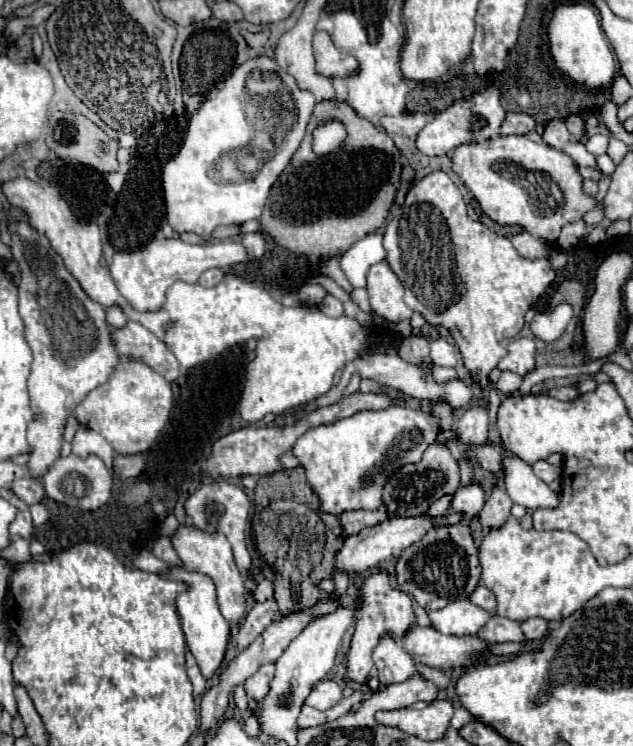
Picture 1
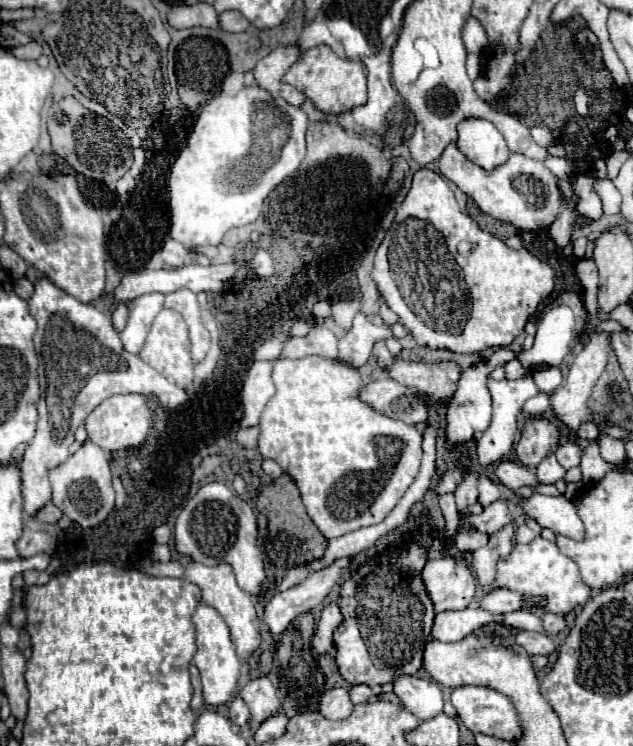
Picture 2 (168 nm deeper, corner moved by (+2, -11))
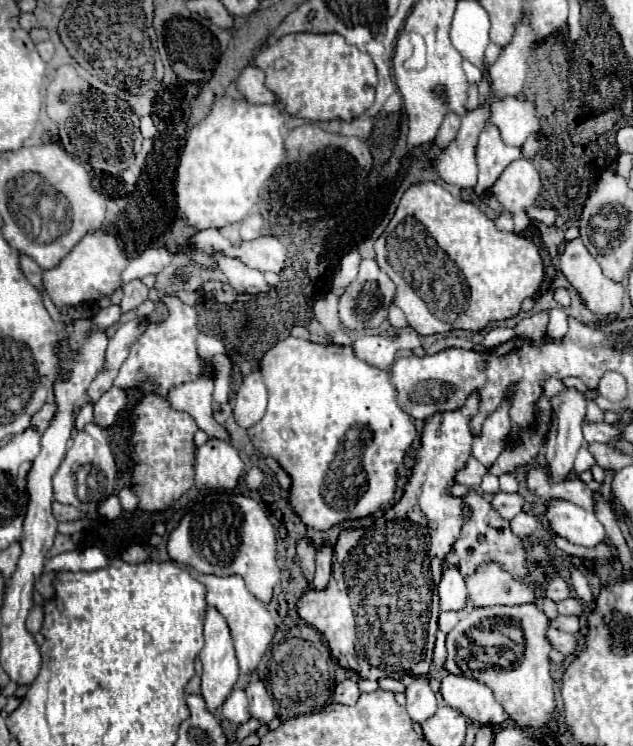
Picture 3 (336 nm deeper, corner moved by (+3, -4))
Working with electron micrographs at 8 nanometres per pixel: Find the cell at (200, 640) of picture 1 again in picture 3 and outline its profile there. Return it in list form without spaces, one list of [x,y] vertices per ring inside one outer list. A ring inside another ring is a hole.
[[[208,608],[206,612],[206,620],[204,620],[204,648],[200,652],[200,660],[204,664],[204,672],[202,672],[202,698],[206,702],[206,708],[210,712],[216,712],[224,700],[230,696],[236,680],[238,680],[238,662],[236,662],[236,654],[234,654],[234,646],[232,646],[232,638],[230,638],[230,630],[226,620],[222,618],[222,614],[216,608]]]

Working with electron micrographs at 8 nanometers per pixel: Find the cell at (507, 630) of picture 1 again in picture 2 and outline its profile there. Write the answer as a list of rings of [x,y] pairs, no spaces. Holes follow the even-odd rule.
[[[519,631],[515,635],[515,643],[519,647],[525,647],[525,651],[529,651],[529,655],[551,655],[557,649],[555,641],[549,639],[545,633]]]

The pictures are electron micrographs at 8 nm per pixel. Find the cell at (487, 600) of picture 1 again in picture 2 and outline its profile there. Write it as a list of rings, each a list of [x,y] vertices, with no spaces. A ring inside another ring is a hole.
[[[493,589],[481,597],[479,607],[485,611],[491,611],[491,613],[519,611],[523,607],[523,599],[519,593],[513,593],[507,589]]]

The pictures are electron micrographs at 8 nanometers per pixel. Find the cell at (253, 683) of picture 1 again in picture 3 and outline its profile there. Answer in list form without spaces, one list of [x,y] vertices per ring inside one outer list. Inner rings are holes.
[[[256,680],[248,684],[246,694],[250,700],[252,718],[260,720],[260,724],[270,724],[276,718],[276,708],[274,708],[274,698],[268,692],[268,688],[260,680]]]

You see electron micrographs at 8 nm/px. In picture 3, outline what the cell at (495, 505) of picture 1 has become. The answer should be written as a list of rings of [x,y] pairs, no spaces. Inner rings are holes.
[[[484,564],[480,566],[472,576],[466,578],[468,586],[468,598],[474,606],[496,606],[496,604],[526,604],[526,602],[536,602],[540,610],[548,614],[548,618],[558,616],[558,608],[552,600],[540,600],[534,598],[532,592],[528,590],[526,582],[514,580],[508,572],[504,572],[498,564]]]

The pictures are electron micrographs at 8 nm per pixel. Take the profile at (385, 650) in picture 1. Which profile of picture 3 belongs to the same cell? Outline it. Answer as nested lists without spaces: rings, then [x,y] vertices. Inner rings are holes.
[[[416,676],[414,682],[406,688],[406,710],[408,710],[408,716],[422,724],[426,722],[428,718],[434,716],[436,712],[436,694],[432,692],[430,684],[428,684],[428,678],[424,676]]]

